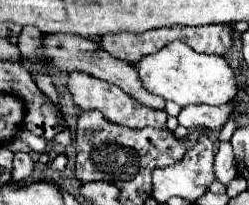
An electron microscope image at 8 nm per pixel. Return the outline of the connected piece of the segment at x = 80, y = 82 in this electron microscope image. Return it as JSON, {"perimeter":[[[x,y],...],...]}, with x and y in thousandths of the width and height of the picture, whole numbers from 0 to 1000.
{"perimeter":[[[301,346],[301,356],[277,356],[277,405],[269,405],[285,463],[293,463],[293,493],[333,532],[333,541],[357,541],[357,532],[398,532],[438,590],[454,600],[478,600],[478,610],[510,610],[510,620],[639,620],[639,629],[663,629],[663,580],[671,580],[671,551],[655,532],[614,532],[614,522],[582,522],[574,502],[558,502],[550,483],[534,483],[526,463],[510,463],[486,424],[454,415],[454,405],[430,405],[430,395],[406,395],[373,366],[349,366],[333,346]]]}

